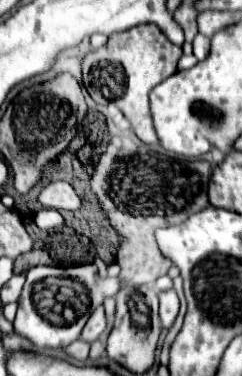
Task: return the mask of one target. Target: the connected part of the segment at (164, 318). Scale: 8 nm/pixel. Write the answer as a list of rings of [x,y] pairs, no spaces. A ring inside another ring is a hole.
[[[174,289],[162,291],[158,293],[160,299],[160,321],[164,329],[170,329],[170,325],[174,323],[176,315],[178,315],[178,295]]]

